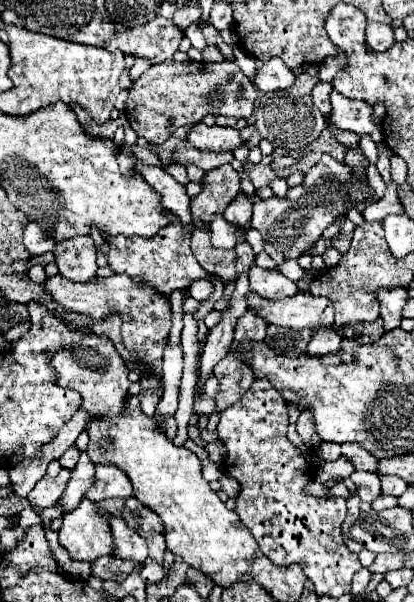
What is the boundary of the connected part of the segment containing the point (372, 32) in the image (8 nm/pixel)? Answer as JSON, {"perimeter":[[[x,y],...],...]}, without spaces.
{"perimeter":[[[369,23],[367,25],[367,43],[373,49],[387,49],[391,43],[395,43],[393,27],[383,23]]]}

